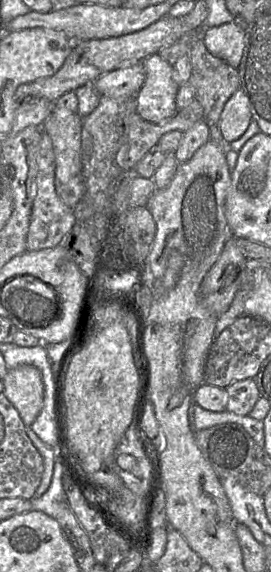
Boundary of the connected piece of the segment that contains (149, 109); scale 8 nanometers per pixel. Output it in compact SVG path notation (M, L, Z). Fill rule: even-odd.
M159 53L142 61L145 81L135 96L135 111L146 121L159 123L173 117L177 112L178 84L173 78L173 65Z

